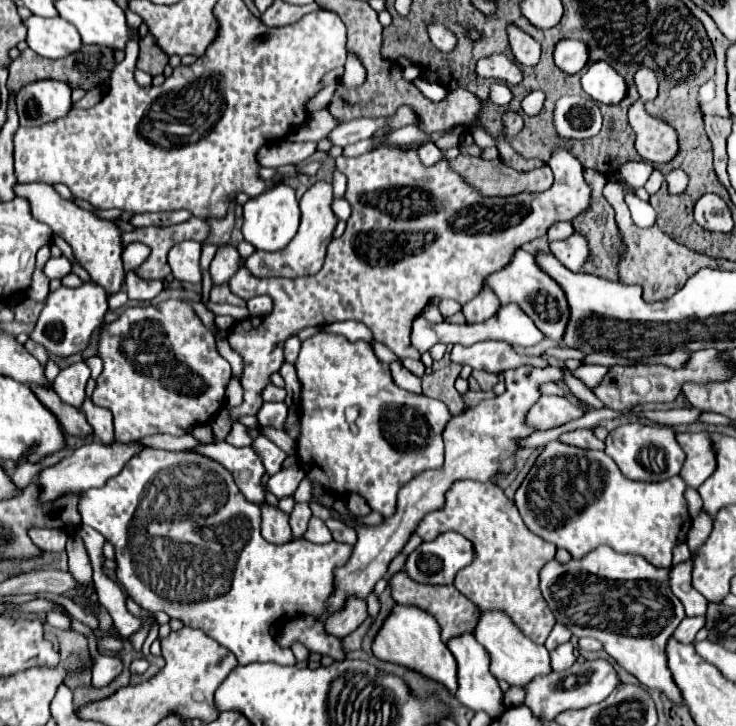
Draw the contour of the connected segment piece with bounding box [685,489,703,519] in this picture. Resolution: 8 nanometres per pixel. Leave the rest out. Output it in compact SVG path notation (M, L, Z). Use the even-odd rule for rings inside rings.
M693 489L691 492L693 492L693 495L686 495L685 498L687 500L689 514L692 515L691 519L694 519L701 511L703 502L697 490Z

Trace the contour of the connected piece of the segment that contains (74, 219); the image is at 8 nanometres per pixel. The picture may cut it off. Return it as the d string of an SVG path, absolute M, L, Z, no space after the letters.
M15 184L15 196L25 198L31 206L31 214L35 220L45 222L53 234L61 236L75 252L75 258L79 260L79 264L89 272L89 276L105 288L107 294L113 294L117 290L121 290L123 284L123 262L121 262L121 252L123 252L123 244L121 244L121 230L117 228L117 224L103 220L99 216L95 216L93 212L81 210L75 202L69 202L65 198L61 198L53 186L49 184Z

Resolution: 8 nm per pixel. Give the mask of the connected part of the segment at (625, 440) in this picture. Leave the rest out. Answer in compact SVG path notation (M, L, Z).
M625 424L609 432L605 440L605 452L615 460L621 472L629 480L641 482L661 482L681 472L685 462L685 452L675 440L675 430L669 426L641 426L641 424Z

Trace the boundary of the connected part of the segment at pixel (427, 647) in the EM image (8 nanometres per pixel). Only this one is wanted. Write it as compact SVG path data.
M395 604L393 610L389 612L389 616L385 618L383 626L379 628L371 648L379 660L395 662L395 664L403 664L407 668L413 668L413 670L445 684L449 688L449 692L455 694L455 690L457 690L455 660L453 660L453 654L449 652L449 648L441 642L437 622L433 620L433 616L429 612L425 612L417 606Z

